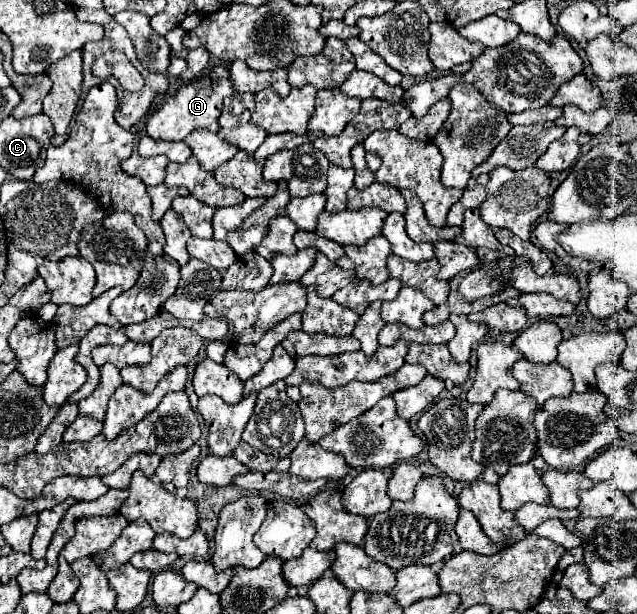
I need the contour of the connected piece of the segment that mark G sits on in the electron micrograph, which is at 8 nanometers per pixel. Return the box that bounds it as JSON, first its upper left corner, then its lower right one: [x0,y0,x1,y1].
[147,65,233,141]

